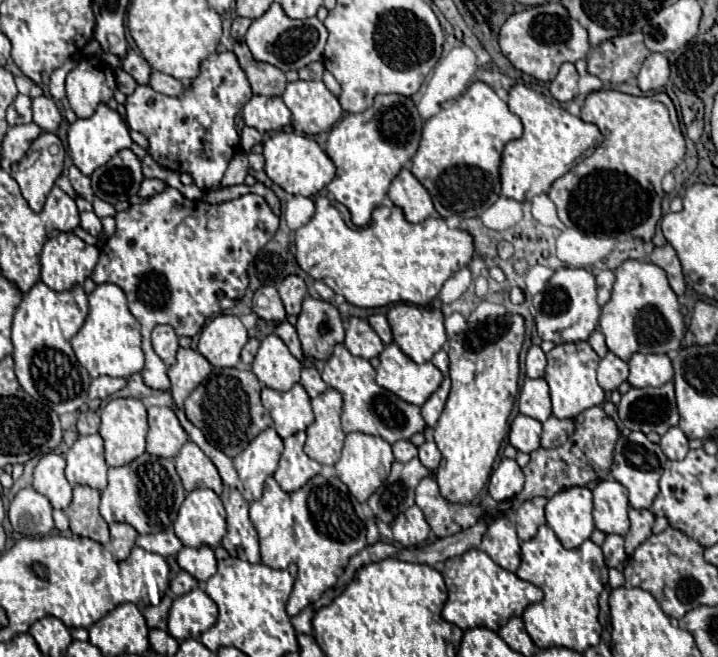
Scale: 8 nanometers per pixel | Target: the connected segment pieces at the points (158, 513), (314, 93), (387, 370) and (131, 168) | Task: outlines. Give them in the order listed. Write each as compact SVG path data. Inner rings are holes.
M145 452L121 468L109 468L107 476L109 484L101 492L101 516L108 524L125 522L131 524L139 534L173 528L177 508L181 506L181 500L185 500L185 490L177 476L173 460Z
M297 80L287 84L281 96L285 106L291 110L293 128L297 134L315 136L329 132L343 116L339 100L325 88L323 82Z
M387 344L379 360L377 384L415 406L421 406L443 380L441 372L431 362L415 364L395 344Z
M129 148L117 152L107 164L91 174L91 188L95 196L109 204L137 196L141 182L141 162Z

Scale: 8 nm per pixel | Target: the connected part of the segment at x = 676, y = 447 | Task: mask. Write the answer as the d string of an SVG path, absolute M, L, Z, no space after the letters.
M673 426L669 428L667 434L661 436L661 442L659 442L661 450L665 452L665 456L669 460L683 460L689 452L689 446L687 446L687 436L681 432L681 428Z

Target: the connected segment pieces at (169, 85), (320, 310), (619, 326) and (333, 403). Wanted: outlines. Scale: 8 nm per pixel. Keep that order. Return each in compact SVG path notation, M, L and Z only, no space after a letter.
M153 72L149 86L161 94L167 94L167 96L181 96L181 92L187 90L185 82L173 78L173 76L167 76L163 72Z
M311 296L303 300L303 310L297 318L295 330L299 334L303 354L315 360L327 360L333 346L341 344L345 336L339 310L331 302Z
M627 260L623 262L617 270L615 270L615 286L613 286L613 294L611 300L601 308L601 332L605 334L607 340L607 348L621 356L621 360L629 360L635 352L641 354L669 354L681 348L681 340L683 340L683 314L679 312L679 302L675 292L669 288L667 276L661 268L657 268L651 262L639 262L639 260Z
M329 388L321 396L311 400L315 422L307 428L305 454L319 464L335 464L341 456L345 434L341 430L341 406L343 398L337 390Z

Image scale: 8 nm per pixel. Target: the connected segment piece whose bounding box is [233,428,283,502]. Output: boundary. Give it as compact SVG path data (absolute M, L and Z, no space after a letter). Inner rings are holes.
M267 428L241 454L233 458L233 466L239 474L239 480L243 482L243 496L247 502L261 498L265 478L273 476L281 452L283 440L275 432L275 428Z

